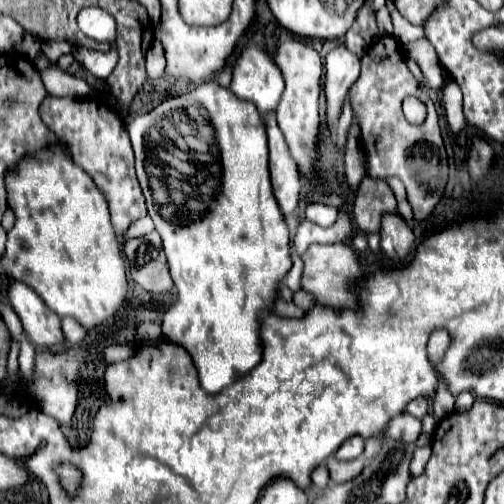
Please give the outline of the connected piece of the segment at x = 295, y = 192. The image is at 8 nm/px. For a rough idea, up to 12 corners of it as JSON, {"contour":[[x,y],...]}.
{"contour":[[275,116],[267,122],[269,172],[283,216],[299,204],[303,184]]}

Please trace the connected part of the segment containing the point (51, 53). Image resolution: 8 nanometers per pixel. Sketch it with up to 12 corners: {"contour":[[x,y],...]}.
{"contour":[[48,41],[41,45],[47,47],[47,58],[57,62],[73,46],[68,42]]}

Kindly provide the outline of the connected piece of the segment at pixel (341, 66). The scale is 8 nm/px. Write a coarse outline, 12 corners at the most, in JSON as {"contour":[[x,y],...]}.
{"contour":[[343,46],[325,58],[327,120],[357,80],[359,60]]}

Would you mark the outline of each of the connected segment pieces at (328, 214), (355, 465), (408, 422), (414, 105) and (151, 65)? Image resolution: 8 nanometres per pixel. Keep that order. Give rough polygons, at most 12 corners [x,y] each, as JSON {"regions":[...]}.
{"regions":[[[333,206],[307,208],[307,218],[319,226],[333,226],[339,210]],[[331,456],[327,468],[335,484],[349,482],[365,468],[365,460],[357,458],[341,462]],[[407,414],[389,422],[381,444],[391,440],[415,442],[421,420]],[[415,96],[403,100],[403,112],[411,124],[423,124],[427,106]],[[155,40],[147,52],[149,78],[163,76],[163,46]]]}

